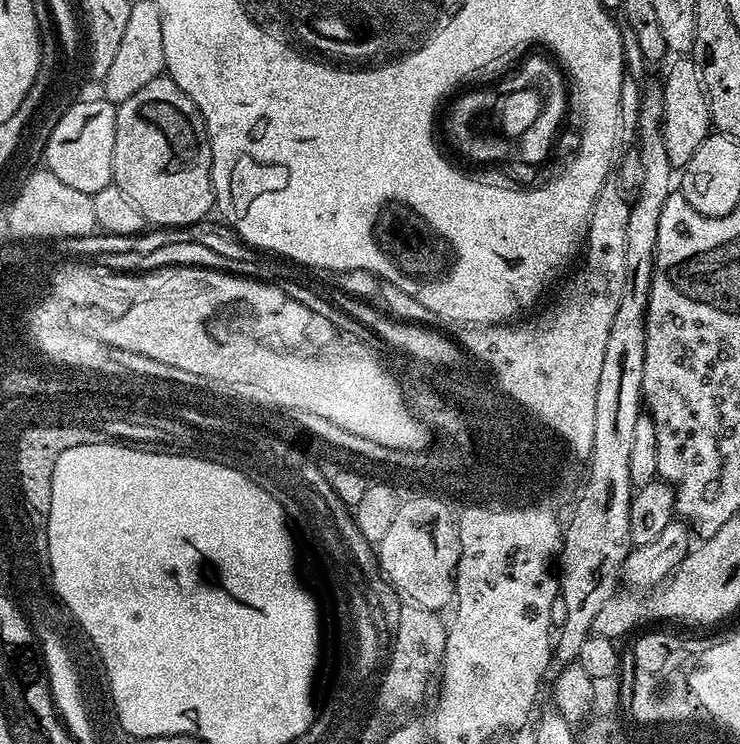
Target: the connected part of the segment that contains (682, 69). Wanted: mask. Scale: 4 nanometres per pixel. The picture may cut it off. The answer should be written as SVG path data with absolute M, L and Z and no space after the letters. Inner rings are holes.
M676 58L662 77L664 85L664 145L666 158L670 158L673 169L683 169L690 158L694 158L694 150L702 146L702 142L713 131L712 115L708 109L708 95L704 92L704 83L700 80L700 70L695 59Z

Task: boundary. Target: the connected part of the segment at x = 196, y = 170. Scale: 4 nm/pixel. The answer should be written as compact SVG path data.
M162 74L154 82L146 82L134 98L126 98L116 109L116 141L112 159L112 183L116 184L152 226L199 224L214 208L212 195L212 151L208 128L198 106L171 76Z

